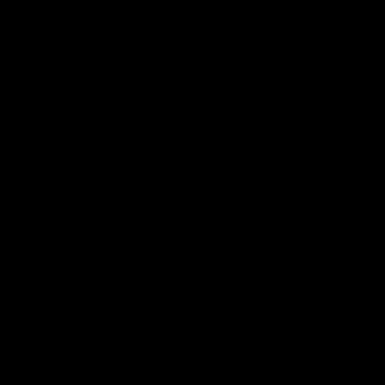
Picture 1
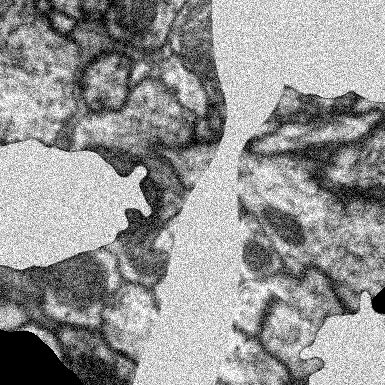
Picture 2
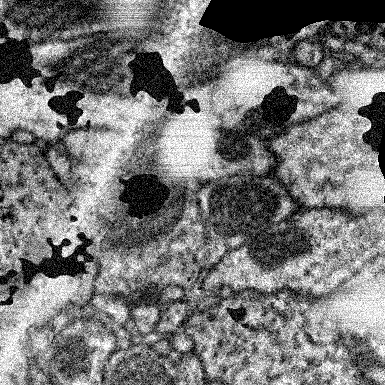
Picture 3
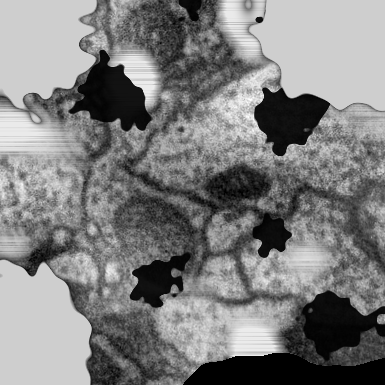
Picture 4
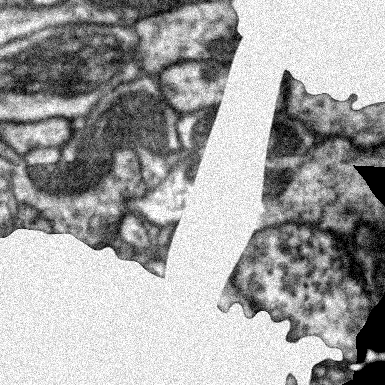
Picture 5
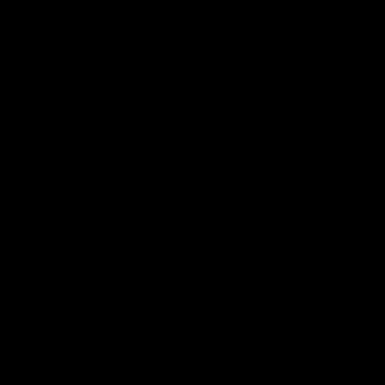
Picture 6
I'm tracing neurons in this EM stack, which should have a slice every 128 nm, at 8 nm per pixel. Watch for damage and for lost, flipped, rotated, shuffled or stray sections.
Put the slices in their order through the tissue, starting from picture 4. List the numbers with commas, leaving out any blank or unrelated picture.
4, 2, 5, 3

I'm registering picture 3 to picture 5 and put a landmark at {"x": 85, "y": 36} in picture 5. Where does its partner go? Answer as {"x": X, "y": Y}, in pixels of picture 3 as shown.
{"x": 129, "y": 37}

